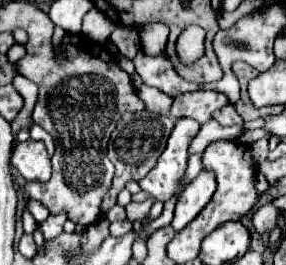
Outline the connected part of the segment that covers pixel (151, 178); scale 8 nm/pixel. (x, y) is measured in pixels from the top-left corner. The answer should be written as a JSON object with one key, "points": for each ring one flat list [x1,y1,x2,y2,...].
{"points":[[180,119,168,139,164,153,158,157,156,167,138,181,140,189,150,193,158,201,172,199,182,189,182,177,186,173,188,147,196,137,200,125,194,119]]}

